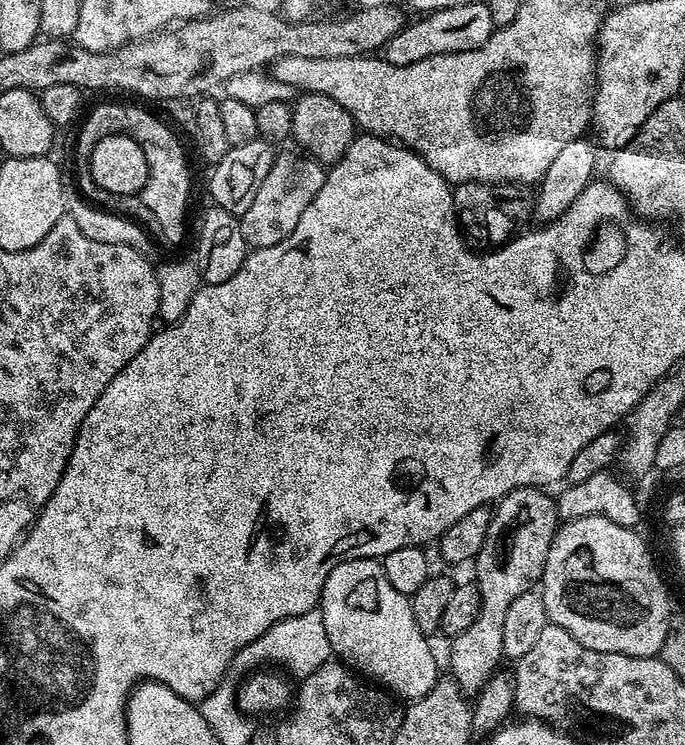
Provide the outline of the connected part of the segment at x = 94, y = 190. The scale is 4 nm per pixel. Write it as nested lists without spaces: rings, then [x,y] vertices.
[[[100,104],[88,117],[83,117],[82,123],[79,125],[80,137],[76,140],[76,164],[80,167],[80,173],[76,176],[76,184],[84,191],[84,196],[88,200],[93,200],[100,208],[109,208],[112,212],[117,212],[120,216],[133,216],[150,235],[154,238],[162,237],[162,226],[158,222],[158,218],[154,218],[154,213],[146,206],[146,202],[142,202],[139,196],[123,196],[122,194],[110,194],[110,190],[102,190],[94,182],[94,178],[87,172],[88,159],[94,150],[94,146],[98,146],[101,136],[129,136],[134,138],[134,142],[138,142],[138,146],[148,148],[148,144],[172,144],[172,148],[177,148],[181,141],[178,139],[177,133],[172,133],[158,117],[152,112],[147,112],[144,108],[139,108],[136,104]]]

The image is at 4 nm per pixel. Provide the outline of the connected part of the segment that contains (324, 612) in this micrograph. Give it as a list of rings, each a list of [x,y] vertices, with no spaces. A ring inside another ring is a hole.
[[[345,558],[337,562],[322,586],[318,609],[322,622],[325,623],[329,646],[347,667],[355,670],[361,677],[383,686],[404,702],[430,694],[430,690],[436,685],[438,673],[432,648],[428,645],[429,637],[420,629],[418,622],[414,622],[411,599],[390,586],[390,578],[386,578],[386,570],[379,559]]]

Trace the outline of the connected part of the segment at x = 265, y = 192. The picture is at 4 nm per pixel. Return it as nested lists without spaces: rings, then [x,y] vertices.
[[[277,155],[262,186],[258,186],[258,194],[254,194],[254,202],[250,202],[250,210],[239,217],[242,238],[246,238],[249,249],[265,248],[282,242],[282,238],[286,238],[294,230],[294,226],[298,226],[302,210],[306,210],[306,206],[314,202],[318,190],[322,190],[326,175],[325,165],[318,160],[300,156]]]

